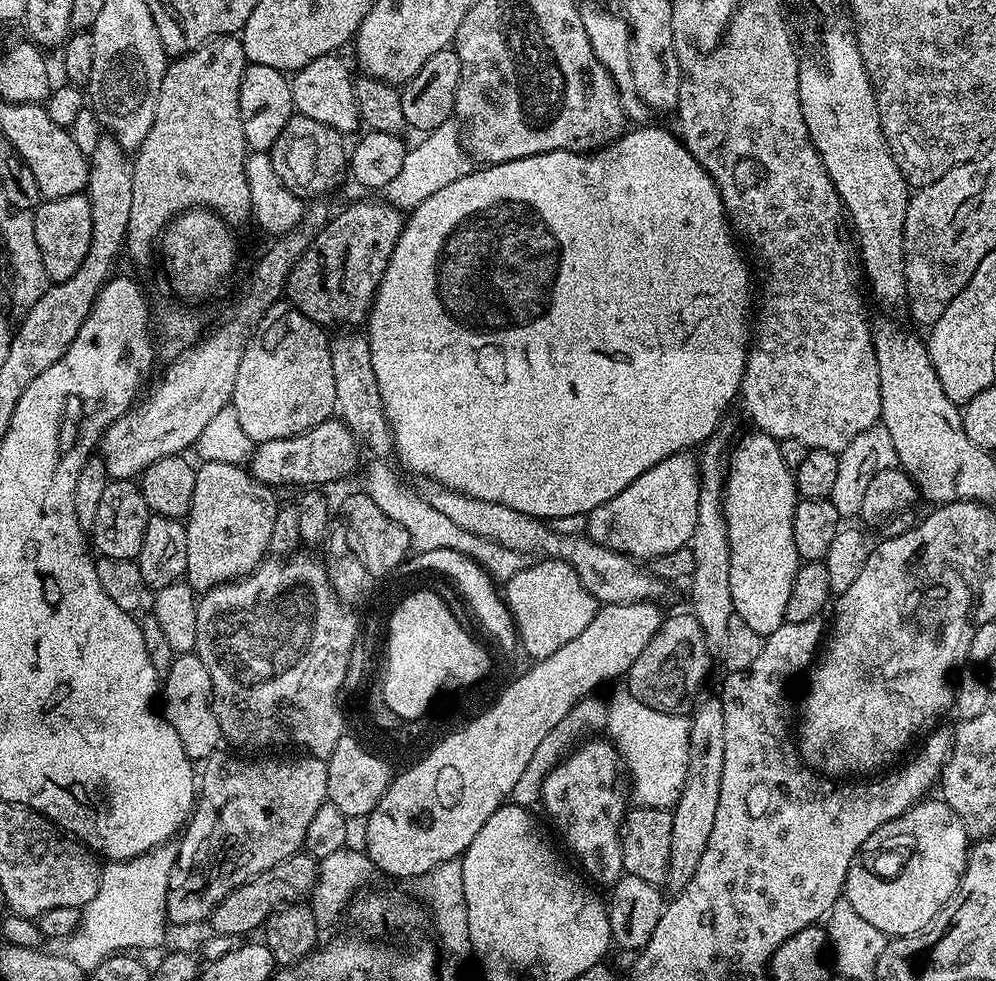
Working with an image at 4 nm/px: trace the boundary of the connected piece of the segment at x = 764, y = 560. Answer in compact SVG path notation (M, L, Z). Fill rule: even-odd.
M752 430L749 436L741 438L736 450L733 454L731 451L726 462L726 479L722 499L724 501L724 517L728 526L728 541L730 542L730 598L732 599L732 611L735 616L742 618L742 622L746 622L746 626L750 626L750 630L754 630L754 634L766 637L774 634L774 630L778 630L778 626L786 623L784 618L786 601L790 599L790 586L794 586L794 574L799 570L802 563L798 550L794 546L794 510L798 499L796 478L793 469L788 468L786 462L782 462L782 450L780 449L779 440L759 430Z

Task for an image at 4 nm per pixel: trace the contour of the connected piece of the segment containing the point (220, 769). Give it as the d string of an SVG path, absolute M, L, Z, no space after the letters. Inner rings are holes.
M217 750L202 764L198 799L183 829L184 841L179 841L176 864L170 874L166 910L171 923L196 924L199 920L207 921L222 898L229 896L235 888L297 855L304 847L306 829L314 819L318 806L328 799L328 766L317 756L300 754L295 757L297 760L243 760L224 751Z

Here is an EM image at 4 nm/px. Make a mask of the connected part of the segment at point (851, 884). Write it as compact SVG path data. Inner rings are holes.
M925 798L918 804L907 808L898 818L894 818L890 822L886 822L878 830L874 830L874 834L870 834L870 838L866 838L866 842L862 842L862 846L856 851L856 856L852 859L850 870L846 874L846 882L844 883L843 899L847 900L850 906L854 906L854 911L859 914L863 920L870 922L870 926L874 926L874 930L882 930L885 938L895 938L897 936L913 936L915 932L921 932L932 923L933 918L952 901L952 896L960 889L960 879L964 876L964 872L968 868L968 849L970 847L970 837L968 829L964 827L963 822L958 818L958 814L954 814L954 810L950 810L950 806L942 798Z

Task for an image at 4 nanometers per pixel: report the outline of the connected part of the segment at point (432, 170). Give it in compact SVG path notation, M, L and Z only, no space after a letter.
M452 120L442 122L438 130L427 133L415 145L409 147L406 159L402 162L402 170L382 190L382 196L387 203L393 204L401 210L411 210L426 202L430 194L438 194L438 190L450 186L450 182L458 182L466 174L474 170L474 161L466 154L466 150L460 141L460 129Z

